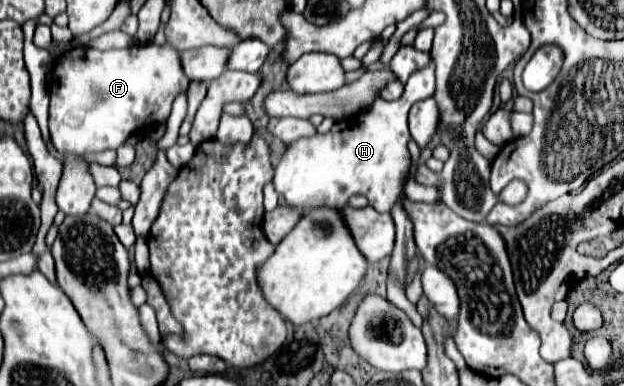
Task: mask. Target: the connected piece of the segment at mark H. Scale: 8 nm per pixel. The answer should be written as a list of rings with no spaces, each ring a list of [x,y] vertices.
[[[430,60],[428,66],[412,72],[400,100],[388,102],[376,98],[356,116],[334,122],[330,132],[292,142],[274,174],[274,186],[288,206],[342,208],[350,196],[362,194],[374,210],[390,212],[402,194],[402,182],[412,164],[406,148],[410,140],[408,110],[414,102],[432,96],[436,85],[435,68],[434,60]]]

